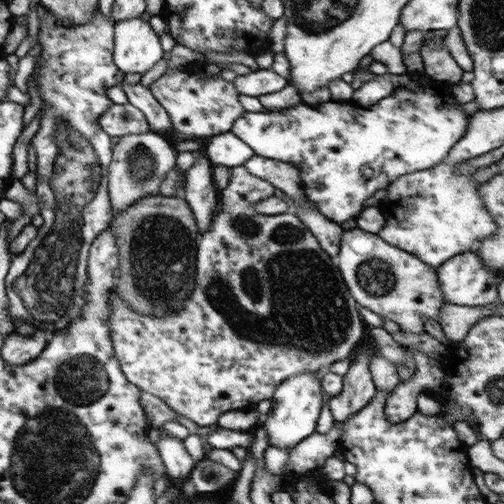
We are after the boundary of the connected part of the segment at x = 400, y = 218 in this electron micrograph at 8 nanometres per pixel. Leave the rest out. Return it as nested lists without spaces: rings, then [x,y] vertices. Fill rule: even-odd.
[[[461,160],[461,162],[455,162],[454,164],[448,164],[444,162],[438,163],[434,168],[430,168],[428,170],[418,170],[410,174],[404,174],[400,178],[397,178],[394,182],[391,182],[386,188],[387,196],[381,206],[385,215],[385,223],[382,227],[382,230],[380,230],[377,235],[382,238],[384,242],[390,243],[392,246],[398,247],[400,250],[405,250],[406,252],[413,254],[416,258],[422,260],[422,262],[425,262],[427,265],[436,268],[448,261],[449,258],[470,251],[476,247],[477,244],[480,244],[480,242],[482,242],[486,237],[493,235],[497,229],[497,222],[495,222],[495,220],[492,218],[492,215],[486,210],[486,207],[481,201],[479,195],[479,188],[484,183],[480,184],[474,181],[474,174],[483,168],[479,168],[474,173],[468,175],[454,175],[454,170],[456,171],[458,165],[467,161],[469,160]]]

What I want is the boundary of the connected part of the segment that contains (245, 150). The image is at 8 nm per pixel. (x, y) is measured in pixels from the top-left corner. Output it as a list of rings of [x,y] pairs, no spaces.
[[[232,132],[212,136],[203,149],[214,166],[224,165],[230,168],[243,165],[255,155],[253,148],[246,145]]]

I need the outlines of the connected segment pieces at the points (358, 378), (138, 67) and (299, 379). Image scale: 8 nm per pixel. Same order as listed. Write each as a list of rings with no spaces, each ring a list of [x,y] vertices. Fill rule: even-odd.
[[[364,344],[352,356],[350,370],[343,377],[343,389],[328,402],[336,425],[346,422],[374,399],[377,388],[370,372],[373,356],[369,346]]]
[[[140,17],[116,22],[114,32],[113,61],[124,74],[144,75],[164,54],[158,34]]]
[[[322,371],[294,375],[280,383],[271,400],[272,408],[261,419],[260,425],[266,431],[269,446],[274,448],[294,448],[306,437],[316,433],[316,421],[323,407],[320,393]]]

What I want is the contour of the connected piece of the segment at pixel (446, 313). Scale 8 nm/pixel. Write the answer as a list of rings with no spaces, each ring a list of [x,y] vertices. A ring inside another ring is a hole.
[[[494,302],[487,305],[487,309],[481,306],[462,306],[448,303],[439,310],[439,323],[443,328],[444,335],[453,342],[466,338],[469,328],[473,327],[478,320],[493,315],[491,307],[503,304]]]

